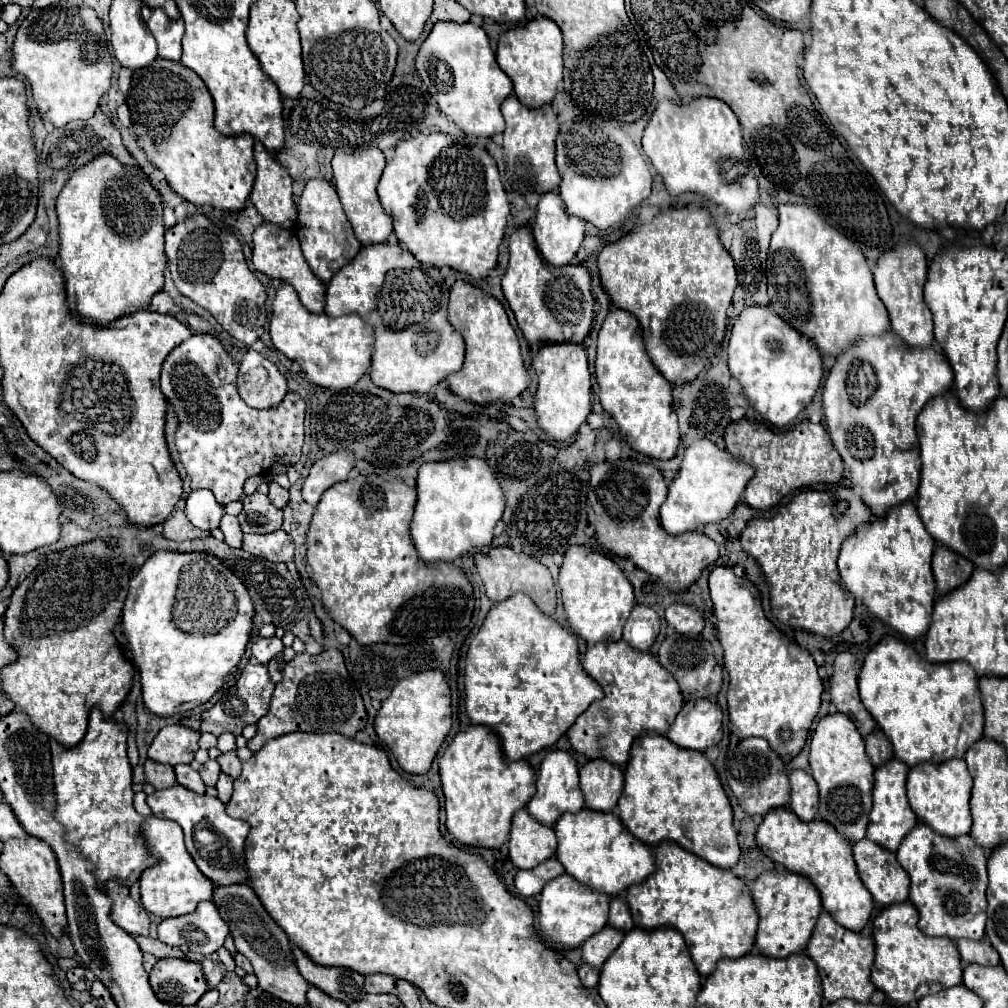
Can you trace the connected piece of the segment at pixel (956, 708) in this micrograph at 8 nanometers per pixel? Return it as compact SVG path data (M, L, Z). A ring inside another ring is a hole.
M885 636L865 656L859 674L859 694L865 708L889 736L895 756L907 766L961 758L983 736L983 700L973 668L965 662L927 664L909 642L897 636ZM961 726L963 748L957 748Z

